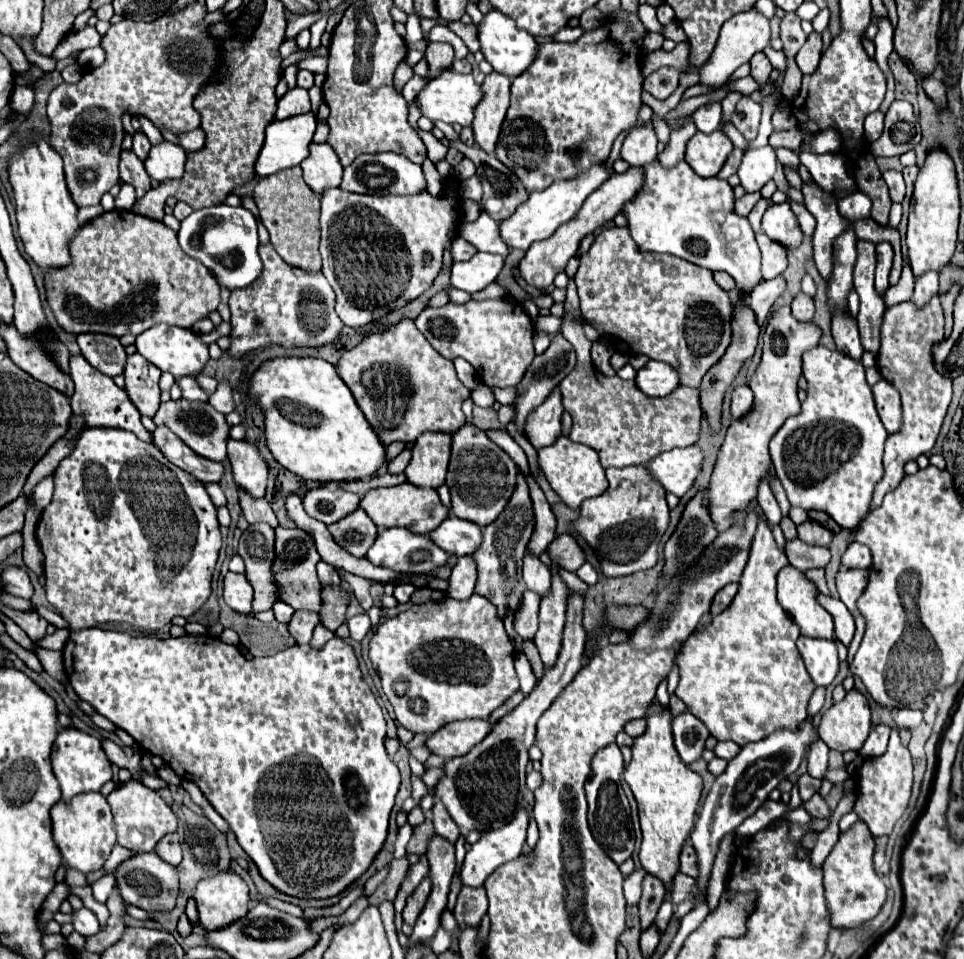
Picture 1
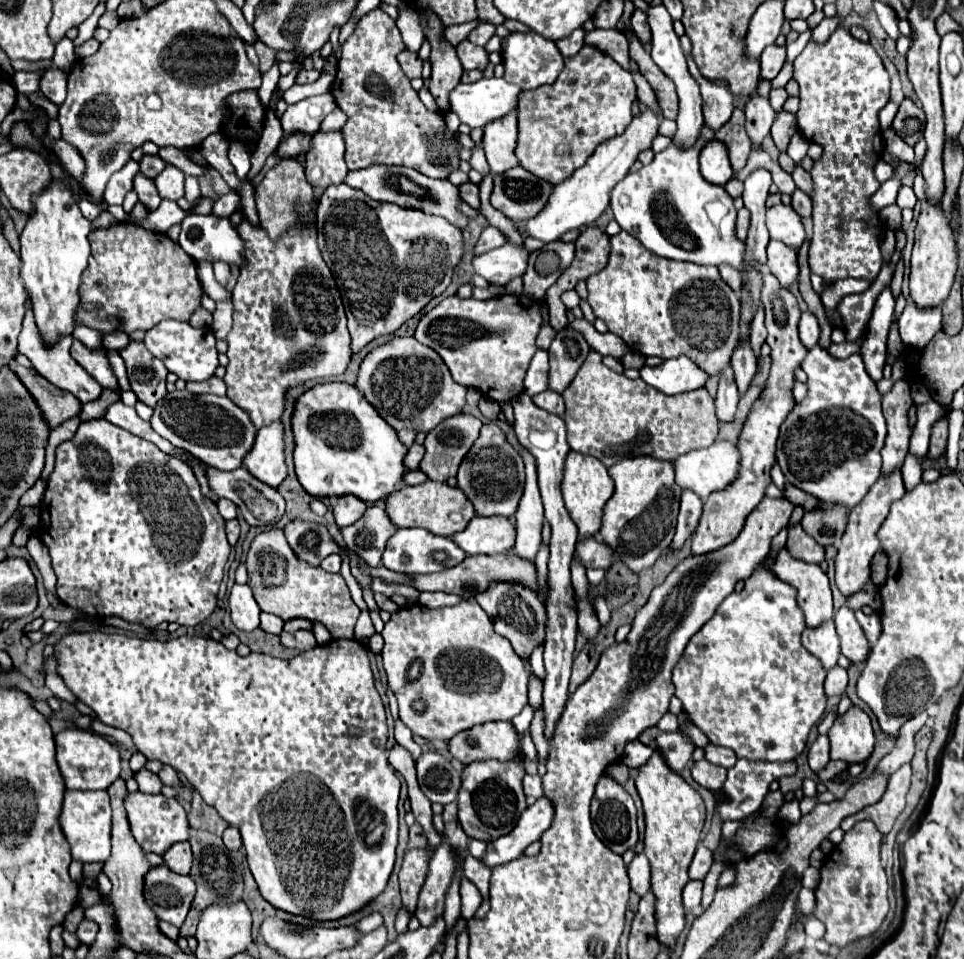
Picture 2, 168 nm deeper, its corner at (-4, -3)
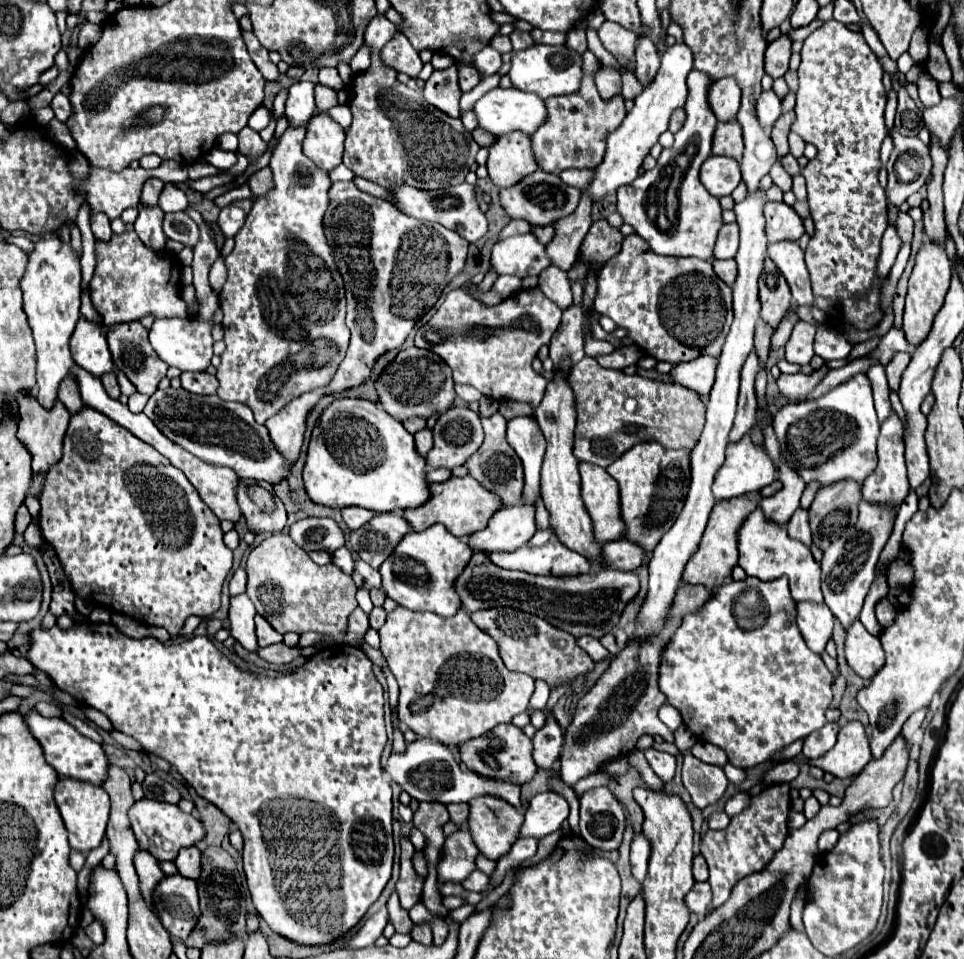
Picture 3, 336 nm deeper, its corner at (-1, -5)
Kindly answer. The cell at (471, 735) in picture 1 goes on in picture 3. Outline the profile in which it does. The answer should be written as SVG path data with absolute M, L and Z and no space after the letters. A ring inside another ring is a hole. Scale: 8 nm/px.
M513 723L497 725L485 737L475 737L475 739L471 739L471 741L467 741L467 743L463 743L459 747L461 761L471 771L475 771L475 773L479 773L483 777L489 777L489 779L509 781L509 783L517 783L517 785L527 783L537 771L537 765L535 765L535 761L531 757L531 751L533 751L531 739L527 739L523 735L523 731L519 727L515 727Z

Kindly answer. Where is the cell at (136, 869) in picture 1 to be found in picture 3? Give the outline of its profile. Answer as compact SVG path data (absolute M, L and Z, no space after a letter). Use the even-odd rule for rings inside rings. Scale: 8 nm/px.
M179 873L163 877L153 891L153 907L163 927L185 941L199 919L197 881L185 879Z

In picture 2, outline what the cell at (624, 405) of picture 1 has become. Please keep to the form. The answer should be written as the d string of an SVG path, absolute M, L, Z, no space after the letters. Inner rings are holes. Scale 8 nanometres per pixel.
M596 351L588 353L562 397L566 401L562 419L568 429L570 449L592 455L606 467L636 455L654 455L664 461L674 461L694 449L710 447L718 435L714 399L706 389L664 395L642 379L628 379L610 371Z

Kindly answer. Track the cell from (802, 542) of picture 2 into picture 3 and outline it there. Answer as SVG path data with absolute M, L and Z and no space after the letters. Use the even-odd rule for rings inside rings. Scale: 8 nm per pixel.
M797 509L791 517L791 521L787 523L787 533L791 539L803 541L803 545L811 547L811 529L809 529L809 519L807 519L807 511Z

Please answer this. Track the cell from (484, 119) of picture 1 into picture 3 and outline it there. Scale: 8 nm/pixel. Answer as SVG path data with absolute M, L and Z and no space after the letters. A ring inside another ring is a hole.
M519 131L495 139L495 145L489 149L487 169L497 187L515 185L527 173L537 171L537 163L531 153L531 139Z

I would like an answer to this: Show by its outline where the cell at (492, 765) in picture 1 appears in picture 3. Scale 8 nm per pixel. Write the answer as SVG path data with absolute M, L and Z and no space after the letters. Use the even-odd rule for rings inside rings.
M479 795L479 797L475 797L475 799L469 801L467 827L469 827L471 835L473 835L473 841L475 841L477 849L485 857L489 857L493 861L497 861L501 855L505 855L511 849L511 845L515 843L515 839L519 835L521 823L523 823L523 813L517 807L513 807L511 803L503 801L501 797Z

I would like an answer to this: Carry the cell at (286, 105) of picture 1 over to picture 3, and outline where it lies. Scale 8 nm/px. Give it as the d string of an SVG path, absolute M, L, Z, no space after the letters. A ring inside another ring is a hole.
M309 121L297 127L289 125L279 137L269 163L275 187L263 199L255 199L245 225L235 235L235 249L225 259L229 277L219 293L225 315L223 329L227 349L217 367L217 395L223 401L245 403L253 411L257 423L265 423L295 397L327 385L349 345L349 329L345 325L345 287L337 265L333 263L331 247L323 235L323 215L329 205L327 189L331 187L331 179L301 151L307 125Z

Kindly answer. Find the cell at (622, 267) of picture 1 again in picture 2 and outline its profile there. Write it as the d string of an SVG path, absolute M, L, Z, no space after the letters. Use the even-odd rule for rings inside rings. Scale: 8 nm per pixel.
M626 231L610 237L610 245L612 253L608 265L586 281L588 303L594 315L604 319L610 333L622 337L630 351L638 351L642 355L652 353L656 357L662 355L664 359L670 359L672 355L686 355L710 375L718 375L718 371L730 363L732 349L738 341L738 295L724 283L718 267L658 257L646 251L646 247Z

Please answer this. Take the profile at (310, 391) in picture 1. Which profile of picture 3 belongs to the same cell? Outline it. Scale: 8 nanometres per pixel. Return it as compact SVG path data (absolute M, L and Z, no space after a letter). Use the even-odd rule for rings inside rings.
M355 397L335 399L317 419L317 425L311 433L307 461L303 465L303 483L311 501L325 507L349 507L357 505L371 509L375 513L387 513L393 509L411 509L419 507L429 499L429 489L425 481L425 459L415 453L413 435L405 427L379 409L375 403Z

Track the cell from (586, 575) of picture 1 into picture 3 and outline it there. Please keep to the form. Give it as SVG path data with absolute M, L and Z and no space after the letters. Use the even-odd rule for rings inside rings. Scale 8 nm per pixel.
M555 535L549 539L543 547L519 547L511 553L495 551L487 553L487 557L503 567L503 569L519 569L535 575L577 575L577 573L589 573L591 563L587 557L567 549Z

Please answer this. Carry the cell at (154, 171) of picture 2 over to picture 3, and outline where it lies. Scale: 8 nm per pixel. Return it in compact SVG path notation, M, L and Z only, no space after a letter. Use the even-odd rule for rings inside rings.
M147 179L143 185L143 195L141 195L141 203L143 205L157 205L157 197L163 189L163 181L161 179Z

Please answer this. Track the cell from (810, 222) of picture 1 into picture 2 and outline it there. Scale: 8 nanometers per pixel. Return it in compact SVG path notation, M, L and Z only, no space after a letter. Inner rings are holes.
M796 189L792 193L792 207L794 207L794 211L800 217L810 217L810 213L812 213L812 201L810 201L810 197L804 191L800 191L800 189Z

